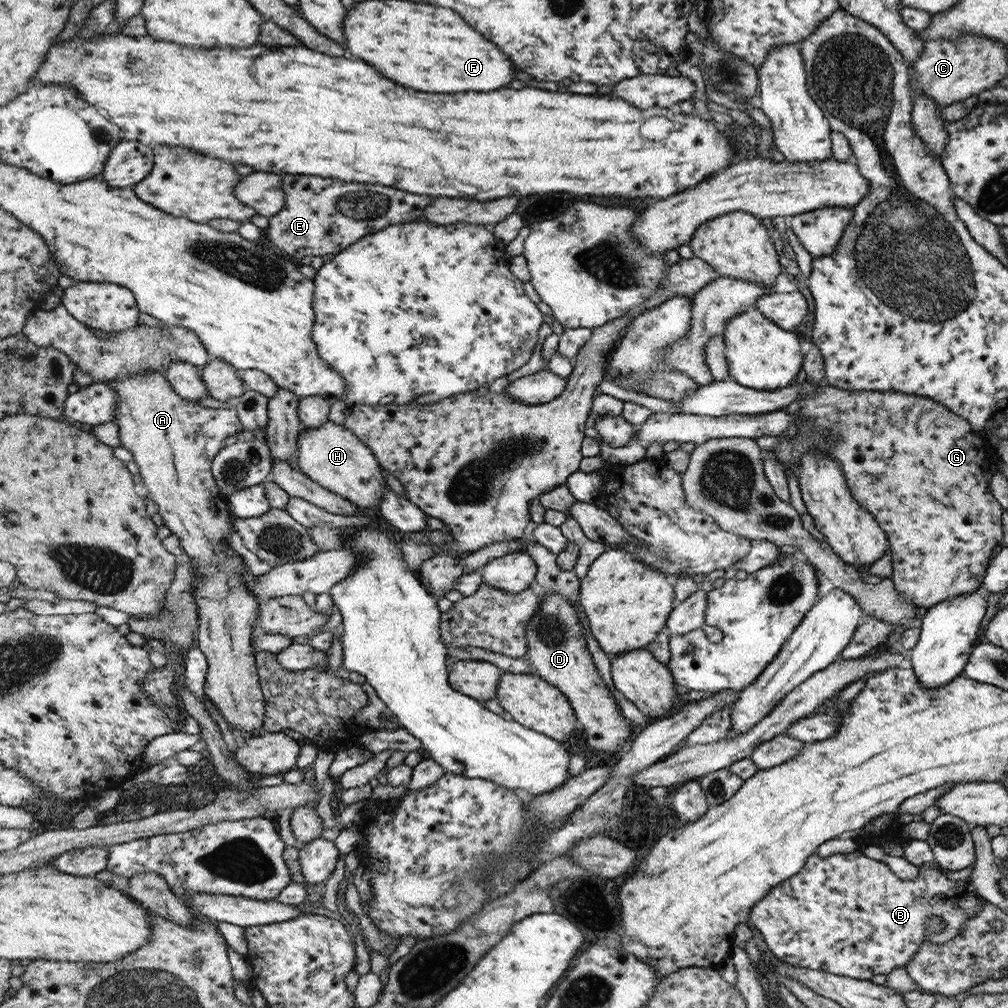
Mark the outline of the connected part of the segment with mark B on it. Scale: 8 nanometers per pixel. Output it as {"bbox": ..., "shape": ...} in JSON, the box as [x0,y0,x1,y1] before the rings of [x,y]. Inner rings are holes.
{"bbox":[750,849,986,980],"shape":[[[858,849],[851,853],[838,853],[826,858],[822,858],[817,854],[812,855],[807,859],[806,866],[802,868],[798,875],[791,876],[790,879],[784,880],[783,883],[771,888],[762,900],[759,900],[759,902],[752,907],[750,922],[752,922],[752,924],[754,924],[760,931],[762,938],[764,938],[768,948],[770,948],[774,956],[781,961],[807,969],[850,977],[856,980],[870,980],[872,976],[876,976],[876,974],[888,975],[895,968],[905,968],[907,964],[915,958],[915,954],[920,950],[922,943],[925,942],[925,926],[928,918],[932,916],[940,916],[940,918],[943,918],[946,922],[946,927],[944,927],[943,931],[931,933],[929,942],[932,942],[933,944],[946,944],[949,940],[954,939],[955,936],[958,936],[961,933],[964,929],[965,922],[969,920],[969,918],[976,916],[983,909],[985,903],[986,900],[979,895],[977,888],[972,884],[969,875],[950,875],[949,872],[944,872],[944,870],[941,870],[936,865],[928,864],[920,866],[919,875],[916,880],[898,880],[898,876],[886,866],[886,863],[878,862],[878,860],[866,857],[863,851]]]}

